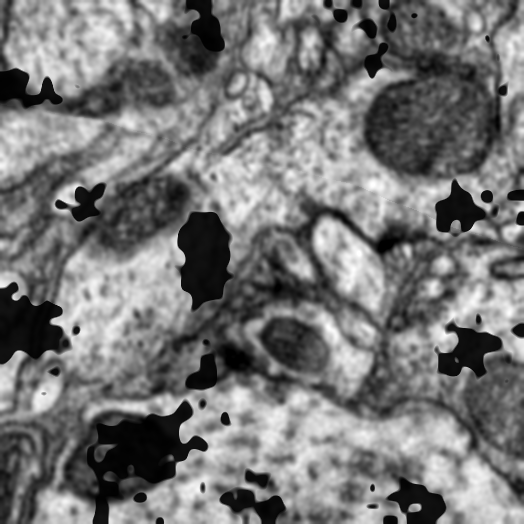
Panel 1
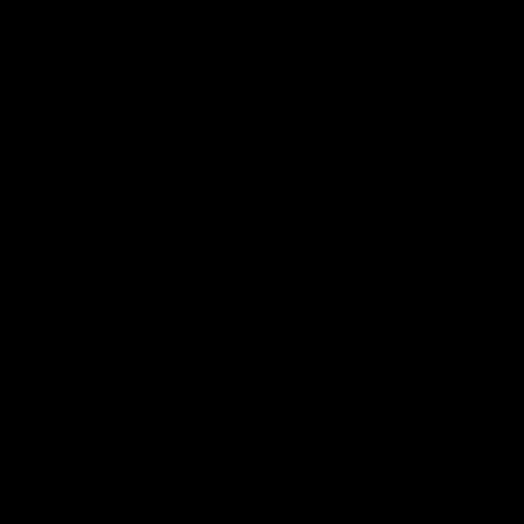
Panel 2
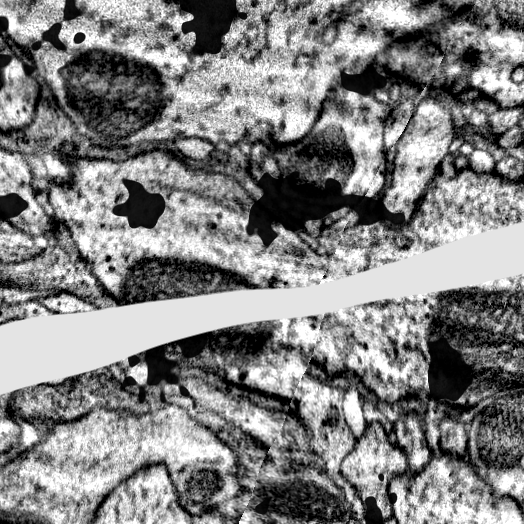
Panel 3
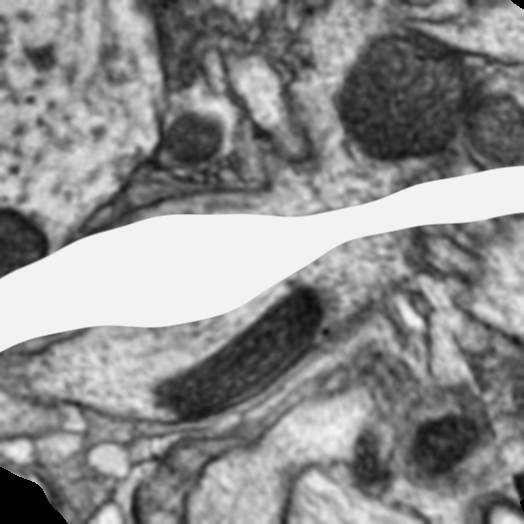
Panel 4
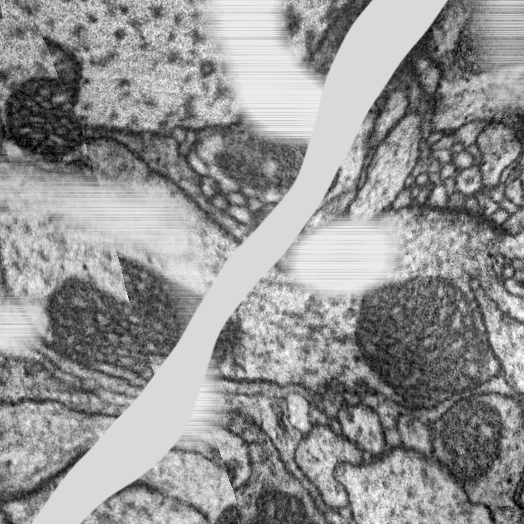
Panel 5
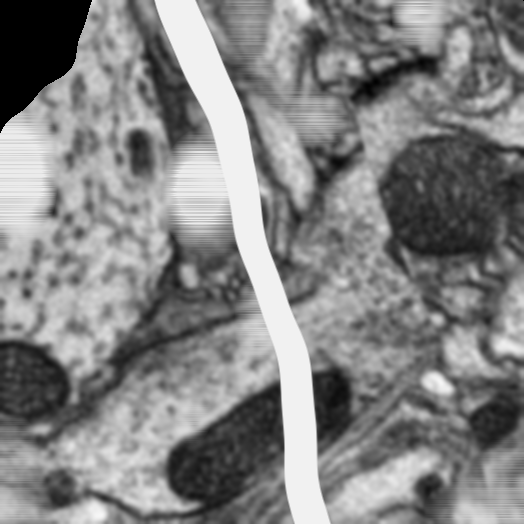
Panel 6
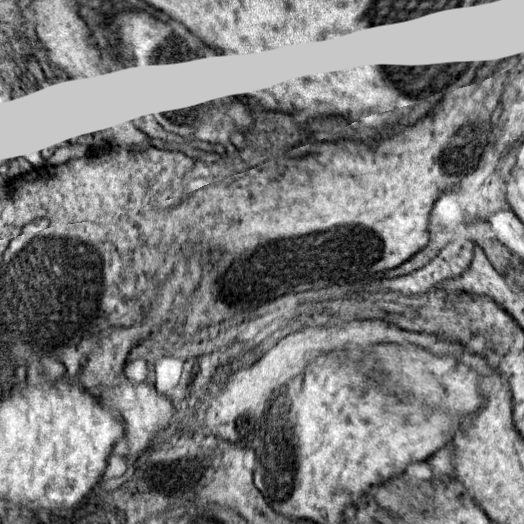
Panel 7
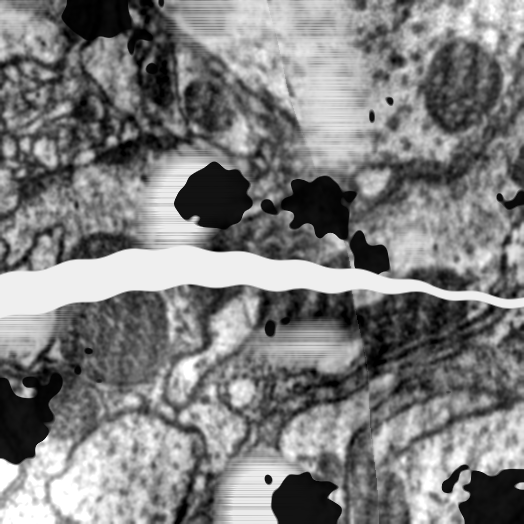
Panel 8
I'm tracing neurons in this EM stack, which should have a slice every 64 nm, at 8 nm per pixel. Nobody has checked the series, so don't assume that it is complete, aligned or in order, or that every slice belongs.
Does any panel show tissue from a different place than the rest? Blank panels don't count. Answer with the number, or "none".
none

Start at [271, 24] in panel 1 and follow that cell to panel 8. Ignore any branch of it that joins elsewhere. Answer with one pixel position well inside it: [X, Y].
[221, 428]

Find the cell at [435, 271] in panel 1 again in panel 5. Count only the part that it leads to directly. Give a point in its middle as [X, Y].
[469, 181]

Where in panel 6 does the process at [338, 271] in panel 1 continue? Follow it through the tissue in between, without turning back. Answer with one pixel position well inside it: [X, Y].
[282, 143]

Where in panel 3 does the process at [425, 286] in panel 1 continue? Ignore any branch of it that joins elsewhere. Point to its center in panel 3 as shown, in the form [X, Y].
[502, 120]

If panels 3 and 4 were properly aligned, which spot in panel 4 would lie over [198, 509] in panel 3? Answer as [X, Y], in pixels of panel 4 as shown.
[377, 490]

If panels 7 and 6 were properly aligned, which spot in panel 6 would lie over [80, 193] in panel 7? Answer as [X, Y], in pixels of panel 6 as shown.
[369, 133]

